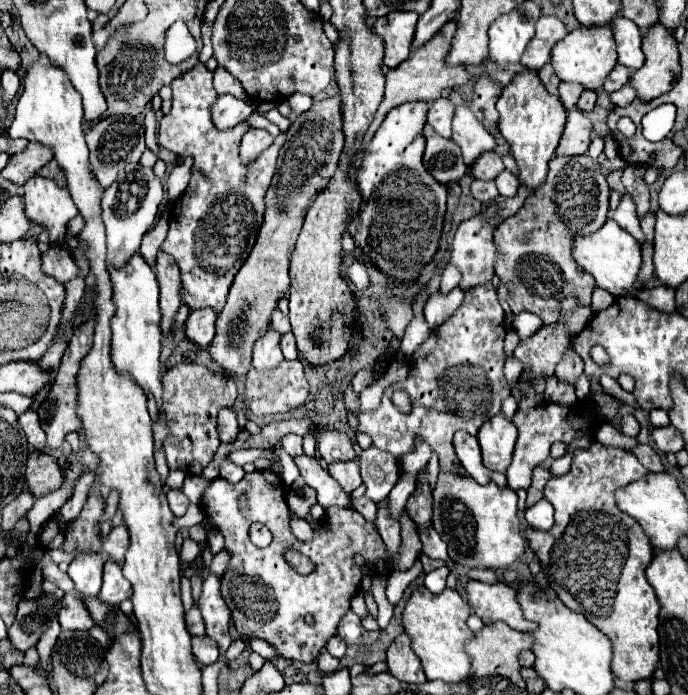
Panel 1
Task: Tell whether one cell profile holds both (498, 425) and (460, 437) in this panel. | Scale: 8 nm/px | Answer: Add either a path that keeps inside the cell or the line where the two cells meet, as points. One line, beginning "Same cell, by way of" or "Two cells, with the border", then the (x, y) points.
Two cells, with the border (476, 436), (477, 440), (479, 441), (479, 446), (481, 447), (483, 464), (487, 468), (490, 468), (495, 472), (506, 473)

